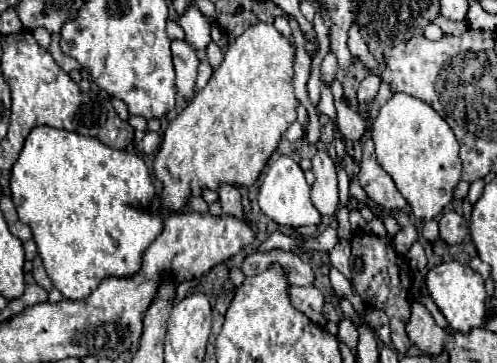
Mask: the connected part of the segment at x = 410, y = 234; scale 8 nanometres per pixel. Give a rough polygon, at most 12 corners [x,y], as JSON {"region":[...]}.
{"region":[[402,211],[393,212],[401,230],[393,236],[399,254],[407,254],[417,228]]}

